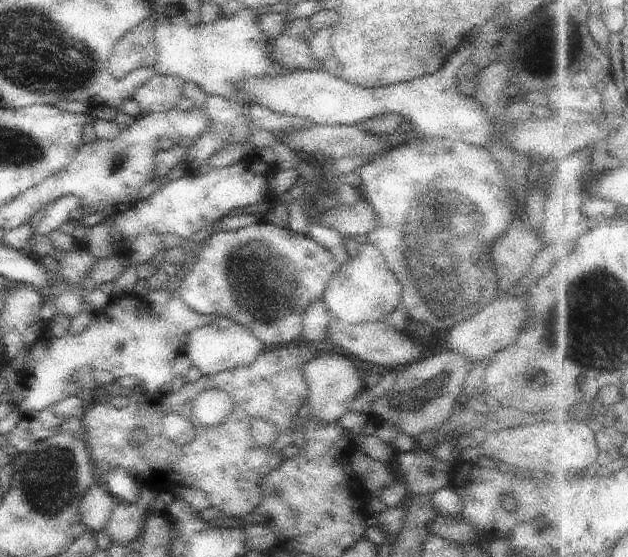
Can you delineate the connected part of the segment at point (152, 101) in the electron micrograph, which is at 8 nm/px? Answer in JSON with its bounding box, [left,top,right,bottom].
[131,74,184,115]

